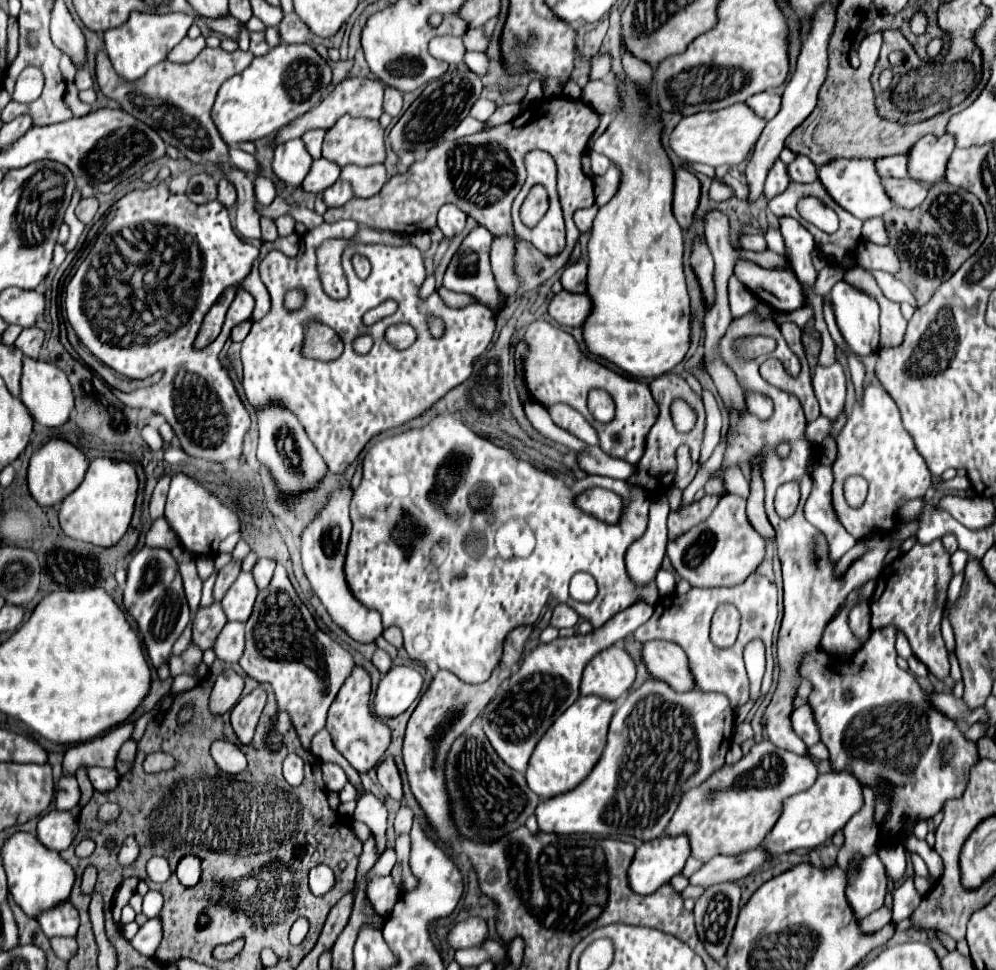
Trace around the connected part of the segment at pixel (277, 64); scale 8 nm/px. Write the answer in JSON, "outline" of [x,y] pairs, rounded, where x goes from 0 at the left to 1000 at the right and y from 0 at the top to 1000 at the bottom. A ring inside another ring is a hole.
{"outline":[[[280,45],[270,56],[256,60],[242,76],[224,85],[212,122],[226,148],[256,146],[280,136],[318,109],[330,87],[332,70],[310,45]]]}

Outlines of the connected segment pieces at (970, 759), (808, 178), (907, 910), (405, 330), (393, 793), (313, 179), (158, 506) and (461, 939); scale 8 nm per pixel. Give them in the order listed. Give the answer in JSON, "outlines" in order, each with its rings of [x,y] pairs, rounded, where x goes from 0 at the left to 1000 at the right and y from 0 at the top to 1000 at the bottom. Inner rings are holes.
{"outlines":[[[[899,645],[881,647],[874,652],[866,668],[858,672],[852,685],[844,682],[842,678],[834,678],[828,670],[820,668],[806,680],[804,691],[806,699],[812,699],[816,703],[812,728],[816,730],[818,742],[822,746],[824,765],[832,771],[836,794],[852,794],[862,802],[862,806],[872,808],[874,812],[879,812],[881,802],[887,802],[899,810],[895,835],[891,847],[887,849],[887,856],[893,862],[903,862],[913,843],[931,845],[947,833],[949,825],[963,823],[969,814],[973,792],[983,784],[981,767],[971,765],[967,761],[967,755],[953,740],[931,728],[931,715],[923,709],[919,697],[901,687],[899,660],[901,660]],[[850,711],[856,713],[854,722],[846,720]]],[[[800,161],[794,169],[792,169],[792,181],[798,188],[818,188],[820,186],[820,173],[818,169],[810,163],[810,161]]],[[[919,901],[913,907],[909,907],[903,915],[897,918],[897,951],[899,953],[905,948],[911,948],[925,928],[925,924],[921,922],[918,914],[918,903]]],[[[395,334],[395,336],[391,336],[387,340],[387,348],[399,361],[407,361],[407,359],[411,359],[417,353],[419,342],[411,334]]],[[[389,781],[387,786],[381,788],[379,804],[381,804],[383,812],[389,816],[389,821],[393,821],[395,825],[403,825],[403,821],[405,821],[405,816],[403,816],[403,802],[401,802],[401,796],[399,796],[397,786],[393,781]]],[[[320,163],[314,167],[308,184],[304,186],[304,196],[314,198],[314,200],[324,198],[326,194],[330,194],[332,190],[336,190],[340,186],[340,177],[342,177],[342,173],[336,171],[336,167]]],[[[164,491],[158,501],[156,501],[156,507],[152,511],[152,518],[150,518],[150,530],[152,530],[152,536],[158,536],[164,532],[164,524],[166,524],[166,513],[168,513],[168,505],[170,505],[170,491]]],[[[471,944],[451,959],[449,973],[453,979],[463,979],[463,977],[483,975],[487,967],[489,967],[489,951],[485,946]]]]}

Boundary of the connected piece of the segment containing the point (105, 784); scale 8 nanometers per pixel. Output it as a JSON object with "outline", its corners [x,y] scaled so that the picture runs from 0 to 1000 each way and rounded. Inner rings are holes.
{"outline":[[[99,790],[89,794],[89,802],[91,802],[93,812],[95,814],[103,814],[103,816],[105,814],[113,814],[117,810],[117,806],[119,806],[117,794],[113,794],[113,792],[99,792]]]}

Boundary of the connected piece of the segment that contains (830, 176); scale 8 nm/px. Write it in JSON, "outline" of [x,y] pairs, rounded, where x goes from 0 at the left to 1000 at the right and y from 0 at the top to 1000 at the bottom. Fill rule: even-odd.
{"outline":[[[864,163],[836,165],[822,173],[822,186],[830,194],[830,198],[838,204],[838,208],[856,223],[860,223],[862,227],[887,223],[897,212],[895,204],[891,204],[891,198],[887,196],[883,177],[879,175],[879,165],[864,165]]]}

